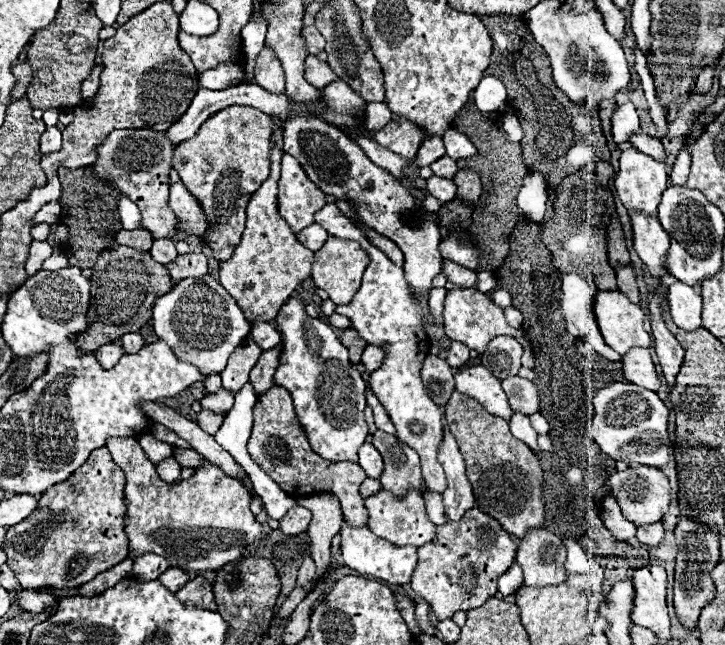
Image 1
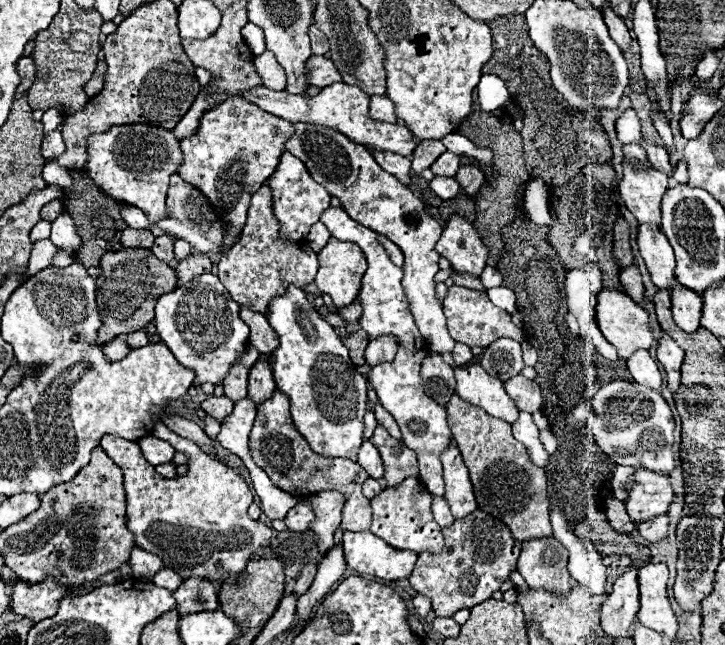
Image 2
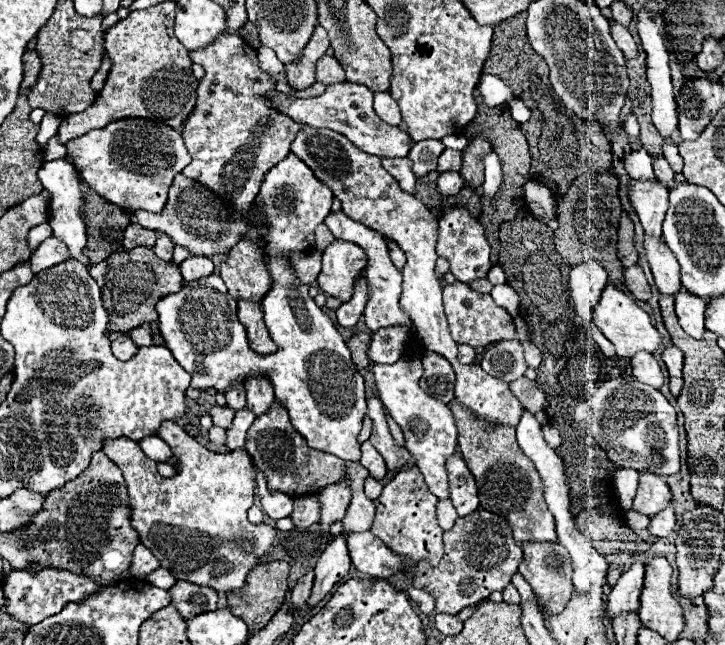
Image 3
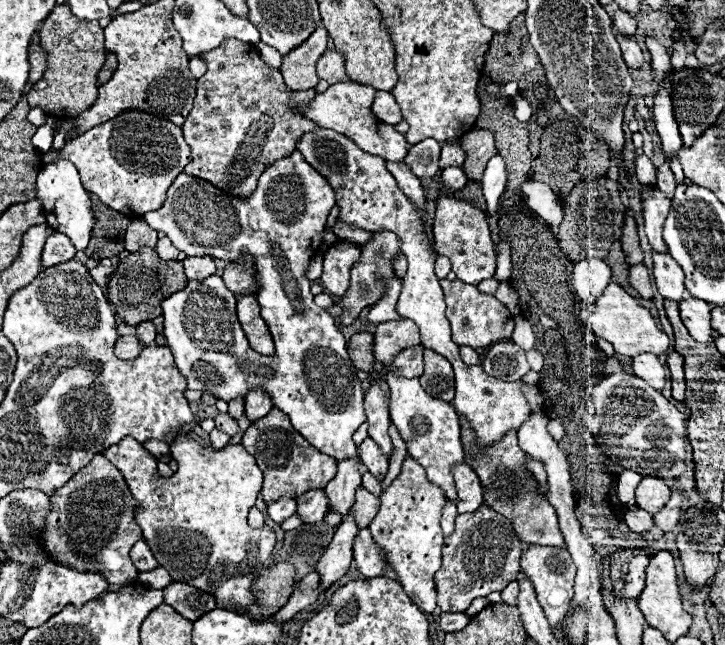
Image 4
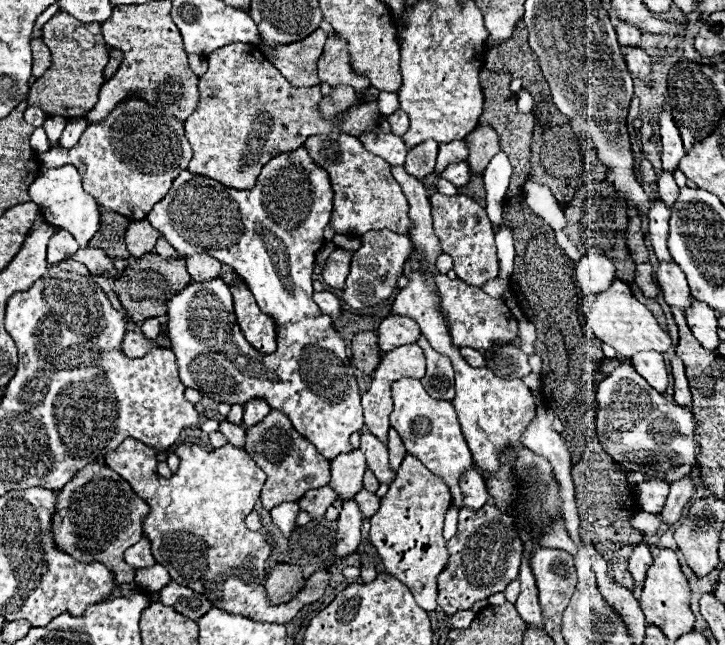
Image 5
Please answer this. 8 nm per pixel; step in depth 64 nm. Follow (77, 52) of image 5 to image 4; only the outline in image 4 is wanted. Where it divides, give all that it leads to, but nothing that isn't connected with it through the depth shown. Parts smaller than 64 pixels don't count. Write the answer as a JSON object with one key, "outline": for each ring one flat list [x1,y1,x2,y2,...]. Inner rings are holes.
{"outline":[[68,4,56,6,40,30,40,46,48,52,44,76,26,94,32,108,42,108,48,116,66,120,82,114,98,98,96,78,106,60,104,34,98,22,78,20]]}

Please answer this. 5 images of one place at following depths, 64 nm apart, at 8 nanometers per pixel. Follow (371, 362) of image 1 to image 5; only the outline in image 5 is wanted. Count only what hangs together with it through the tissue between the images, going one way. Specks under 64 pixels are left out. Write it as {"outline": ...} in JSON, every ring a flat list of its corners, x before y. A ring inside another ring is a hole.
{"outline":[[390,314,380,322,378,344,380,344,382,354,386,354,388,350,394,350,402,344,418,342,418,336,420,336,420,328,412,318,400,316,400,314]]}

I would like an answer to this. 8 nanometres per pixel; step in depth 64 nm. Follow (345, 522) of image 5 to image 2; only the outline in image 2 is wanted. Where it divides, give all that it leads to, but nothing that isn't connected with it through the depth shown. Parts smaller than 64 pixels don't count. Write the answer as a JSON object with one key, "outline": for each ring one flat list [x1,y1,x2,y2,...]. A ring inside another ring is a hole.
{"outline":[[334,546,330,548,318,562,318,572,316,578,310,586,310,590,298,598,298,616,300,616,300,624,306,626,306,620,312,612,312,608,332,590,332,586,342,580,344,570,346,570,346,558,344,558,344,550,342,546]]}

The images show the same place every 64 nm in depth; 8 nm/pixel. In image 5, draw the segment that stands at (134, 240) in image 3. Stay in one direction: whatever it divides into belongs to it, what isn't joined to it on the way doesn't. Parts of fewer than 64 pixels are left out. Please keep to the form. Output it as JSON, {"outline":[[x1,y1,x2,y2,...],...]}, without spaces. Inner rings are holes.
{"outline":[[134,220,126,232,126,246,132,252,132,256,140,258,154,250,158,238,160,238,160,232,154,230,148,220]]}

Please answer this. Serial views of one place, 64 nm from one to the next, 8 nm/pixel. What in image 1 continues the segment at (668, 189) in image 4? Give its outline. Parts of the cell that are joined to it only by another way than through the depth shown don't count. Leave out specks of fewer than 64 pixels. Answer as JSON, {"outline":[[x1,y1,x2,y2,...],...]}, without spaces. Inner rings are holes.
{"outline":[[636,132,634,136,630,136,630,142,640,150,640,152,646,152,648,156,652,156,654,160,658,162,666,162,666,152,660,144,660,140,644,134,644,132]]}

